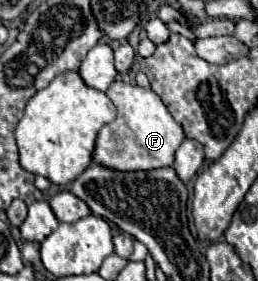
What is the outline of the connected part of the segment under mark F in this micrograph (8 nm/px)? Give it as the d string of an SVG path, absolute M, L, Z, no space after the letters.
M114 81L108 87L106 95L114 103L118 113L112 123L100 129L92 159L102 167L128 173L170 167L174 163L176 149L186 139L186 135L182 125L174 121L162 99L152 89L144 89L124 81Z

